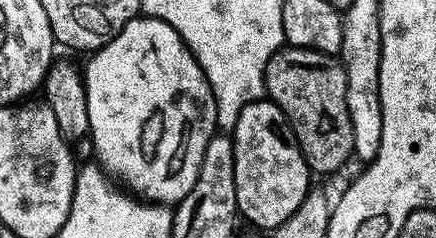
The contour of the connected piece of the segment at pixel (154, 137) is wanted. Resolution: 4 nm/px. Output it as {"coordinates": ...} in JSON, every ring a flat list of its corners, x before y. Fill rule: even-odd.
{"coordinates":[[137,18,110,43,91,53,87,60,88,65,83,65,82,71,86,106,90,110,88,131,100,167,133,197,165,206,179,204,186,194,190,194,202,166,202,154,206,154,206,146,218,128,212,87,192,51,166,22]]}

